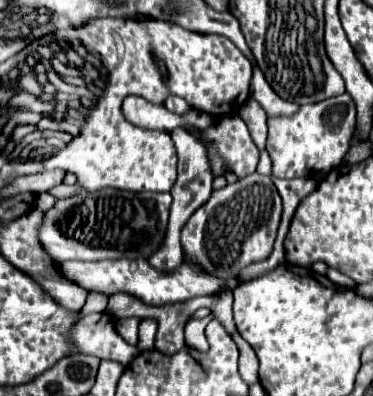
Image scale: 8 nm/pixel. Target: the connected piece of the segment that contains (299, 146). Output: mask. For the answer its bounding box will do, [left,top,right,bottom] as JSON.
[266,92,356,178]

